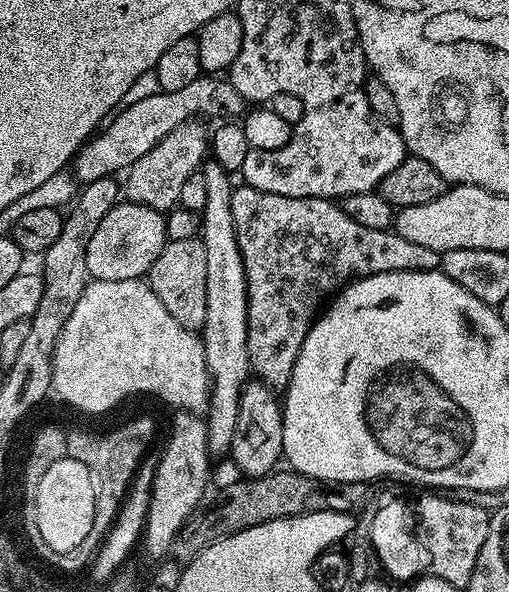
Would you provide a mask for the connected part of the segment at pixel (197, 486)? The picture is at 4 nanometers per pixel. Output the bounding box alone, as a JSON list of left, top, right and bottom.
[143,410,211,562]

